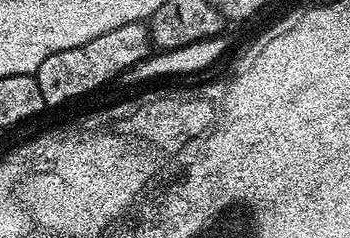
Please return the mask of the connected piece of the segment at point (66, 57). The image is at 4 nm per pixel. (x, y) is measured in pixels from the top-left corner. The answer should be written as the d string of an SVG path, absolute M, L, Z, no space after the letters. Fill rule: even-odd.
M143 21L127 22L125 26L106 30L102 36L89 38L86 44L54 52L46 56L46 60L42 60L34 75L40 101L45 107L72 102L75 98L106 85L111 78L119 79L125 70L148 58L149 54L148 28Z

